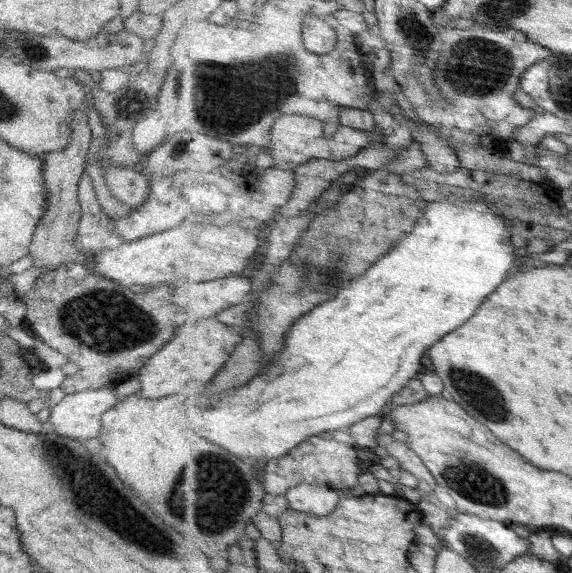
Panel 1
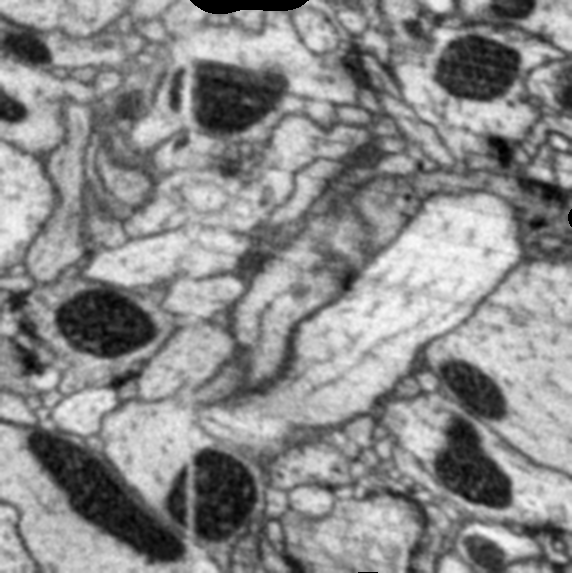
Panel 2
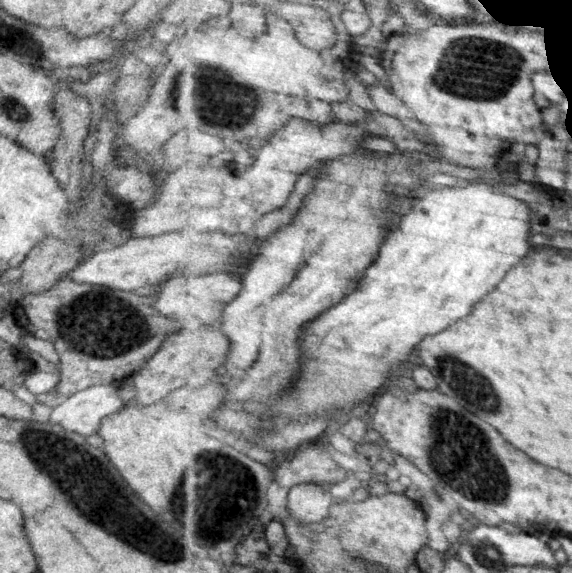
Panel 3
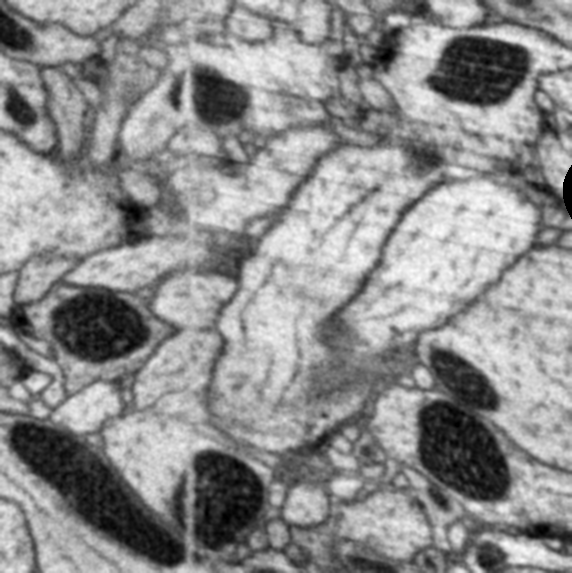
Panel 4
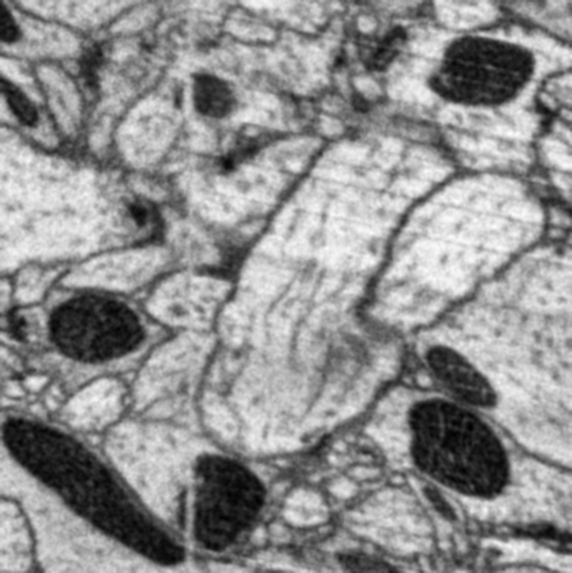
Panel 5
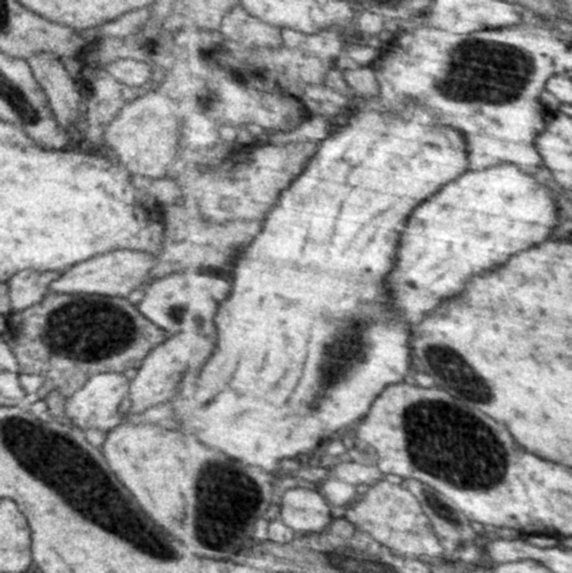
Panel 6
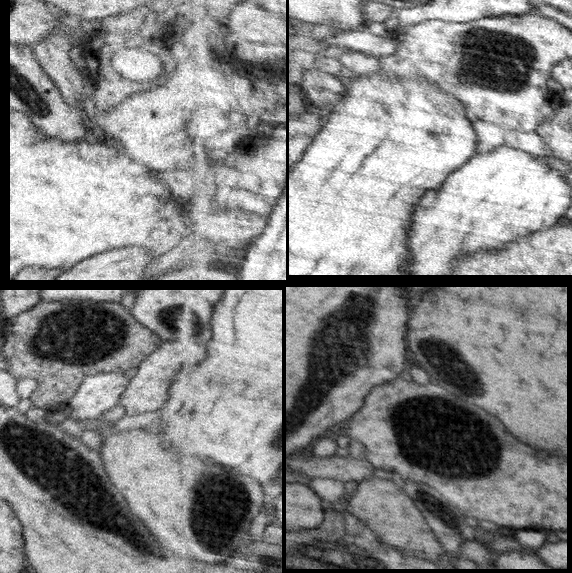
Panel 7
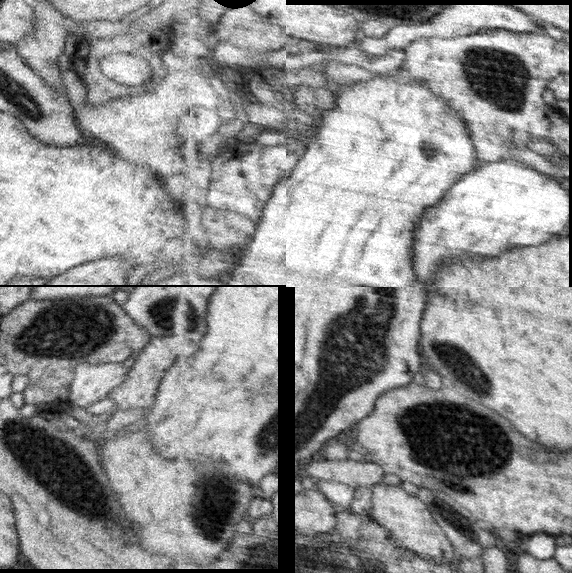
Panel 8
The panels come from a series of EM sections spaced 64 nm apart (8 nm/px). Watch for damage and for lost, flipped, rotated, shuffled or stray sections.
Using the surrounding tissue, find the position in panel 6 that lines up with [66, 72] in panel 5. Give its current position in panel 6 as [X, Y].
[66, 72]

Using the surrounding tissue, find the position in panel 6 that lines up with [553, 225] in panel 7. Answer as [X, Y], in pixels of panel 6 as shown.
[550, 237]

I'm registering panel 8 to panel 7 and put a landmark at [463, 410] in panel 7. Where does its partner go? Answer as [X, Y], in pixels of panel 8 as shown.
[477, 415]

